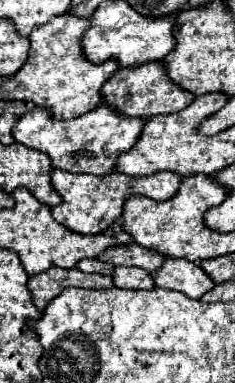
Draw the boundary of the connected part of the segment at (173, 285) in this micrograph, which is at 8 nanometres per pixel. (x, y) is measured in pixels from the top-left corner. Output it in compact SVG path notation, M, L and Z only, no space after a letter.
M168 258L160 270L152 272L152 278L156 286L182 292L188 298L200 298L214 288L214 280L210 280L208 274L190 260Z

